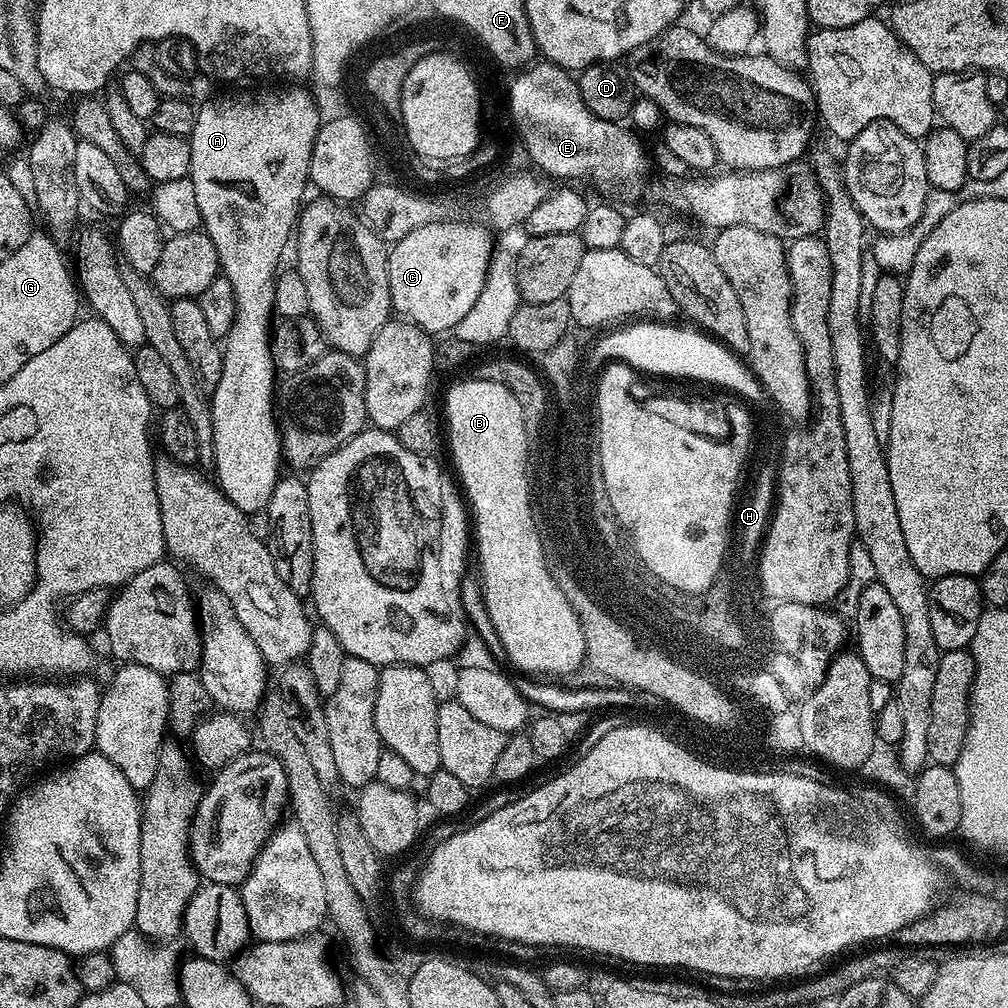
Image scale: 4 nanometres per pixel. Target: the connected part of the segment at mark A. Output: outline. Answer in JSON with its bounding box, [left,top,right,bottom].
[190,86,322,514]

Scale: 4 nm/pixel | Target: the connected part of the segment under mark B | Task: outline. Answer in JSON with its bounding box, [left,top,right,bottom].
[446,380,583,676]

